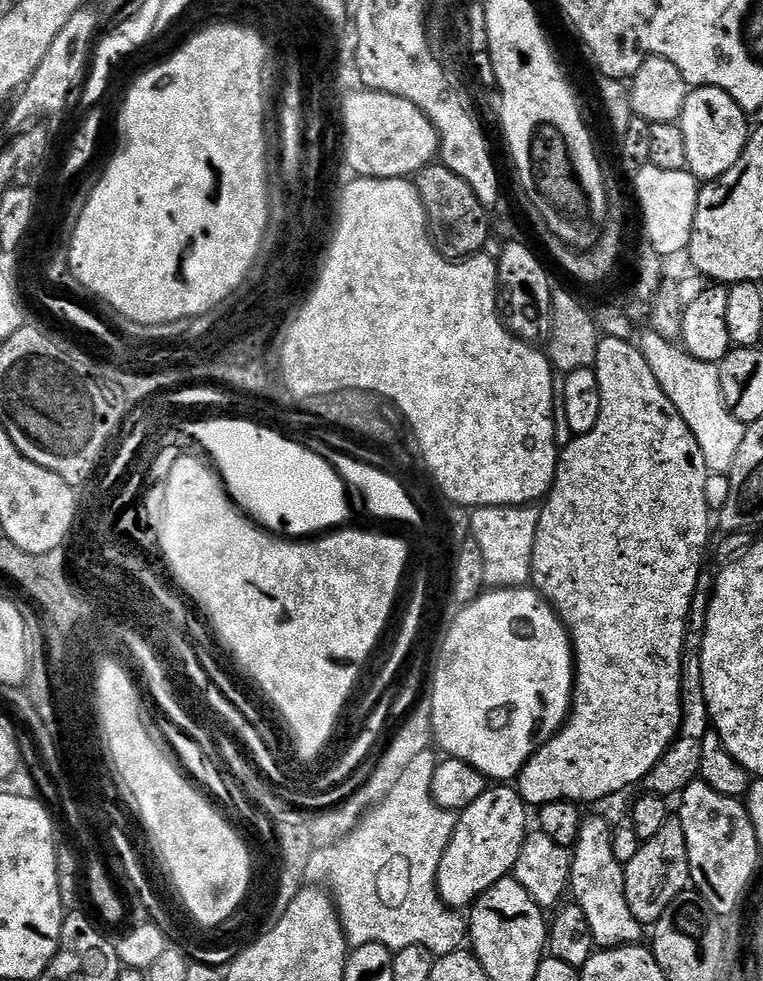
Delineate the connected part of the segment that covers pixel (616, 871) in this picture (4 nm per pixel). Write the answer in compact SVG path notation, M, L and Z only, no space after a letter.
M592 816L580 825L580 833L571 849L572 875L570 892L574 902L586 914L588 933L592 935L593 945L605 948L622 948L641 943L641 921L634 918L626 902L624 885L624 865L615 860L612 853L613 825L608 825L600 816Z

